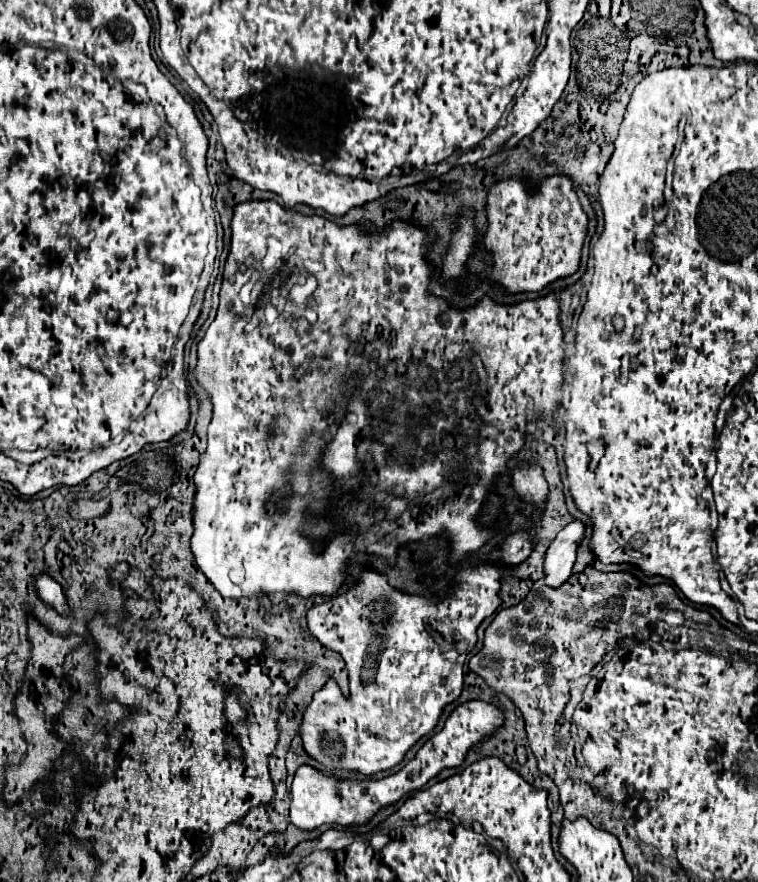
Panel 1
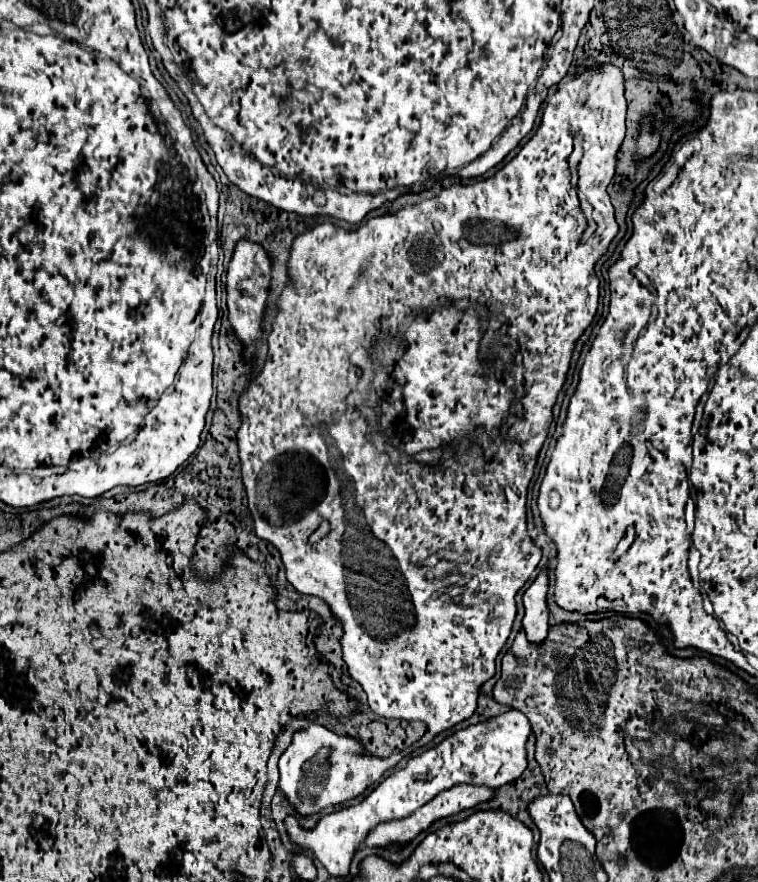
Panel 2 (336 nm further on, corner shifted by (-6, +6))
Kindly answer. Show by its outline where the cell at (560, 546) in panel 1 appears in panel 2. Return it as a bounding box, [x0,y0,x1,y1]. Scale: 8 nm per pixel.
[523,568,549,642]

